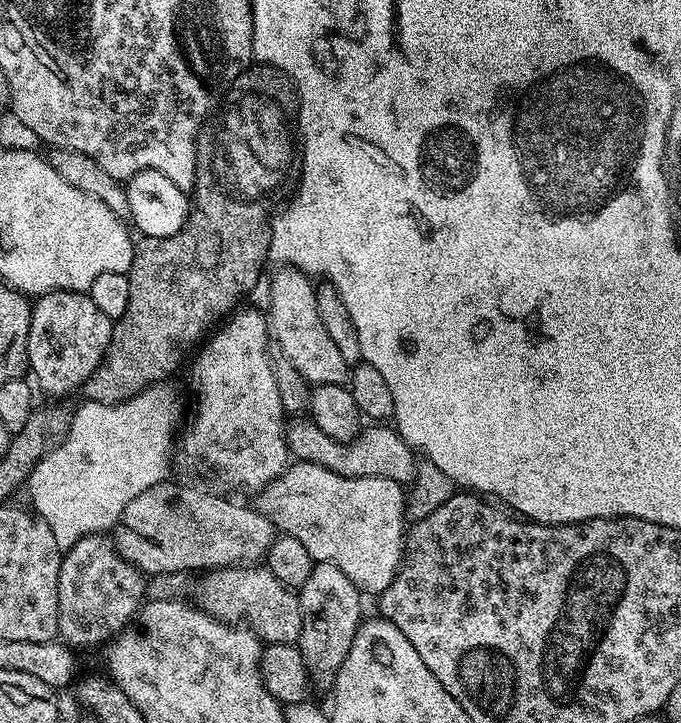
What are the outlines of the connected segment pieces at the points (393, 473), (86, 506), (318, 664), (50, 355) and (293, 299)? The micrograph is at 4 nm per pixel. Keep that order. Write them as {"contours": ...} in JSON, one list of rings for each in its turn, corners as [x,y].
{"contours":[[[[296,418],[287,425],[286,435],[288,437],[288,451],[297,461],[317,464],[326,470],[330,470],[339,476],[377,476],[378,478],[390,478],[401,486],[411,485],[416,478],[416,466],[418,463],[417,453],[410,447],[400,433],[392,426],[372,426],[372,429],[361,431],[350,442],[330,438],[330,434],[322,434],[318,426],[311,419]]],[[[168,382],[151,384],[149,388],[144,388],[138,394],[131,396],[129,400],[121,402],[121,404],[103,404],[93,400],[81,403],[81,408],[72,412],[72,421],[68,424],[68,432],[64,435],[63,442],[53,452],[47,452],[38,462],[38,466],[34,466],[26,485],[26,493],[28,492],[29,498],[32,499],[33,505],[31,504],[31,507],[36,515],[43,518],[46,526],[50,526],[50,531],[54,534],[61,550],[70,550],[78,541],[87,536],[104,534],[107,528],[108,531],[115,529],[120,522],[120,516],[126,510],[126,506],[130,506],[130,502],[134,502],[134,498],[138,498],[138,494],[150,490],[150,486],[165,483],[169,479],[168,455],[172,452],[172,435],[175,434],[176,423],[180,420],[180,396],[170,385],[171,383]]],[[[316,562],[313,563],[310,570],[310,578],[306,578],[306,582],[302,582],[298,595],[302,612],[302,630],[300,631],[300,639],[298,641],[300,654],[304,659],[304,665],[308,671],[311,683],[315,687],[317,684],[318,687],[328,690],[331,689],[332,682],[336,678],[336,672],[339,670],[346,658],[346,654],[350,650],[350,646],[354,642],[354,634],[360,628],[362,619],[360,599],[362,599],[362,593],[360,589],[354,586],[354,582],[350,582],[350,578],[346,578],[346,574],[342,574],[342,570],[338,570],[338,566]]],[[[47,292],[44,296],[35,297],[28,335],[28,366],[31,375],[36,375],[38,388],[40,383],[41,390],[48,396],[64,396],[75,388],[77,391],[102,362],[113,327],[114,321],[106,318],[106,314],[102,314],[102,310],[94,306],[87,292]]],[[[280,266],[270,276],[270,296],[266,307],[266,319],[270,325],[270,336],[280,347],[279,355],[284,357],[301,374],[309,385],[343,385],[350,376],[350,365],[342,358],[338,346],[334,346],[326,326],[318,318],[318,302],[313,281],[296,268]]]]}

